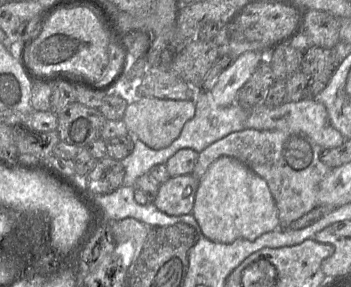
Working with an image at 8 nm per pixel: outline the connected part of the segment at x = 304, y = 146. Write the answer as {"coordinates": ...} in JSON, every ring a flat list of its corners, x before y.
{"coordinates":[[244,128,241,131,228,134,199,152,192,175,197,180,200,180,208,168,222,156,233,157,239,160,267,182,278,209,279,227,287,228,292,222,300,219,319,205,319,186,322,180,331,171,321,160,323,150,325,149,303,133]]}

